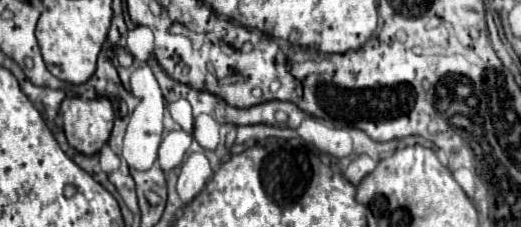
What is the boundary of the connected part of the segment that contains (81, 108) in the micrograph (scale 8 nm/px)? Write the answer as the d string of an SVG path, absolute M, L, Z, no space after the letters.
M73 96L61 104L59 114L63 116L67 142L77 152L93 156L107 144L115 118L109 98L99 96L95 100L81 100Z

